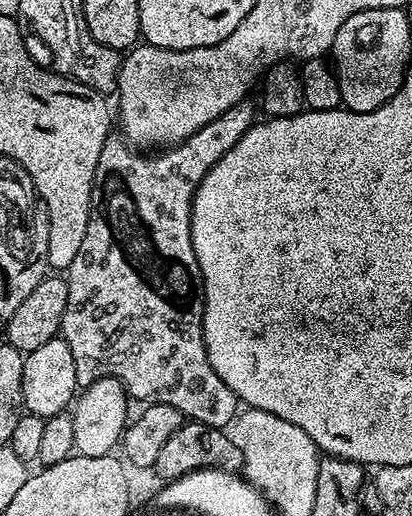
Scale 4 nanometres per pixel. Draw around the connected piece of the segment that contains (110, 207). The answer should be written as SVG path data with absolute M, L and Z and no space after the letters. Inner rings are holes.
M249 104L233 106L227 112L223 112L221 118L216 118L211 124L207 124L203 128L199 128L199 132L195 132L191 137L179 142L175 146L170 146L164 152L157 152L154 158L145 155L140 149L134 148L125 141L121 136L110 136L105 142L103 152L99 156L99 164L95 168L95 180L93 181L93 191L91 192L91 216L87 220L87 236L83 236L83 244L79 248L79 253L75 255L75 260L71 260L67 271L65 283L67 284L67 312L63 312L63 320L61 321L60 337L65 339L67 348L71 348L71 356L75 356L75 376L77 377L78 387L86 388L100 378L111 376L115 377L125 387L125 392L130 399L138 398L141 404L152 404L154 402L165 402L168 406L173 406L186 419L202 422L208 426L225 428L232 423L233 419L239 413L239 403L235 392L231 392L231 388L227 388L227 384L223 384L223 380L219 380L219 372L215 372L215 368L211 368L211 360L207 360L207 348L203 340L203 308L205 307L205 289L203 288L203 276L199 268L199 260L195 256L195 248L191 240L191 208L193 207L193 197L199 188L199 184L203 180L203 176L207 176L207 172L214 164L238 142L242 136L249 131L250 126L254 125L253 110ZM125 166L143 166L143 198L149 198L149 214L165 214L165 246L175 246L175 258L163 254L155 242L153 230L149 228L149 224L145 222L137 200L129 188L129 180L127 176L123 176L123 168Z

